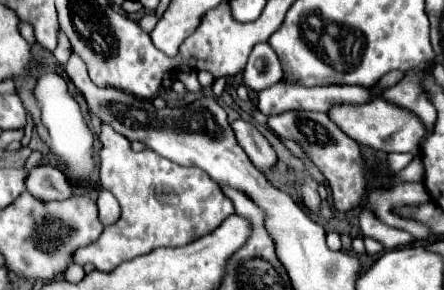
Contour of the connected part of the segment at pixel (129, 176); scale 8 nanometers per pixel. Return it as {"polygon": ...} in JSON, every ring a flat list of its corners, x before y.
{"polygon":[[102,125,102,133,100,133,100,143,102,143,102,149,98,151,100,185,110,189,116,195,122,213,120,213,118,223,104,227,104,233,100,235,100,239,96,243,92,243,90,247,82,247,74,253,74,263,80,263,80,265,94,263,94,267,98,271,110,273,120,263,130,261,138,255,146,255,158,247,182,247,198,237,214,231,226,217,230,217,234,213,232,201,220,191,218,183,212,181,198,167,182,167,178,163,172,163,172,161,156,155,154,151,134,153,130,149,130,141,124,135,118,135,112,127,104,127,104,125]]}

